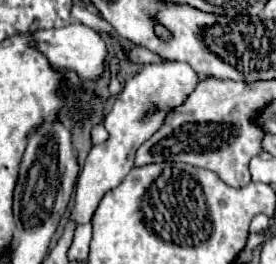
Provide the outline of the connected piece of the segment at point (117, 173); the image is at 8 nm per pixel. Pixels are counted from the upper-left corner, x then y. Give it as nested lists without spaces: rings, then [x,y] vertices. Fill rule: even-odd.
[[[175,61],[145,65],[141,73],[137,73],[133,79],[127,81],[113,109],[105,117],[105,129],[109,133],[109,139],[91,147],[85,159],[85,165],[79,173],[79,179],[75,185],[75,205],[71,211],[71,221],[75,221],[77,225],[91,221],[101,197],[109,189],[117,187],[125,179],[125,175],[133,169],[133,157],[137,147],[145,143],[163,125],[165,113],[181,105],[185,97],[195,89],[197,83],[199,83],[199,77],[191,69],[191,65],[175,63]]]

